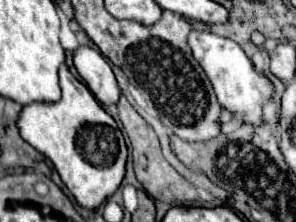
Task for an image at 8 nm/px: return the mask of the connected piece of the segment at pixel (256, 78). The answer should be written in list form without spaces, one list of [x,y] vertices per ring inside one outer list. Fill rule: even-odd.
[[[193,29],[189,33],[187,43],[193,51],[193,57],[197,59],[197,63],[203,67],[205,75],[209,77],[221,107],[231,111],[235,117],[239,117],[247,125],[255,125],[255,127],[261,125],[263,123],[263,105],[267,101],[271,101],[275,95],[275,85],[273,85],[271,77],[257,71],[255,65],[251,63],[251,59],[245,55],[245,51],[227,37],[215,35],[211,31]]]

